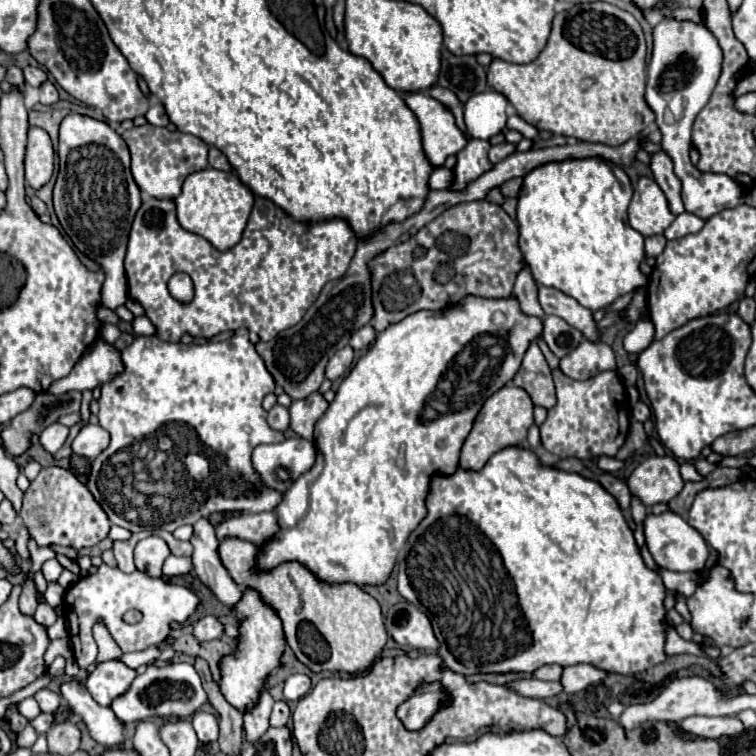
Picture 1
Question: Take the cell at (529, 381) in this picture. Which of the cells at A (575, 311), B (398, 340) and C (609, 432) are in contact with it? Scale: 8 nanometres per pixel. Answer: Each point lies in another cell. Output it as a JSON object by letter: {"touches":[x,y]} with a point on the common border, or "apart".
{"A":"apart","B":{"touches":[522,359]},"C":{"touches":[554,390]}}

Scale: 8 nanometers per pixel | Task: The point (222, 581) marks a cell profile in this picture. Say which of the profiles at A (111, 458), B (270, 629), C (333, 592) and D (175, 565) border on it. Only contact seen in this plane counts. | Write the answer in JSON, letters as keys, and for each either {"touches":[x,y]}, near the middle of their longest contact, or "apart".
{"A":{"touches":[200,519]},"B":{"touches":[238,601]},"C":{"touches":[226,569]},"D":{"touches":[191,564]}}

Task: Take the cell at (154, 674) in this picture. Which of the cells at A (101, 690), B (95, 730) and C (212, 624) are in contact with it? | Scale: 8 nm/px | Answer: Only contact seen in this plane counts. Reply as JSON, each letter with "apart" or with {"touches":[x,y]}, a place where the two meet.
{"A":{"touches":[124,691]},"B":{"touches":[118,717]},"C":"apart"}

